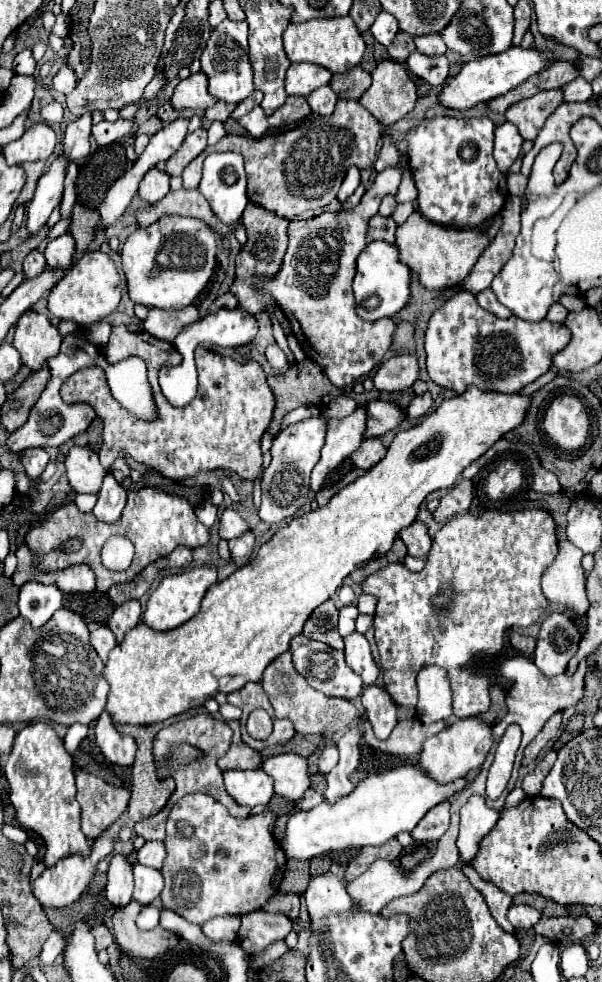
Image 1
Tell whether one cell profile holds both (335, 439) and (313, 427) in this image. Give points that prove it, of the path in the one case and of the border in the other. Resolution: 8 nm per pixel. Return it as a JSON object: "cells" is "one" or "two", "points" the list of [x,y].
{"cells":"two","points":[[310,490],[309,483],[311,473],[314,469],[314,466],[320,461],[321,449],[324,447],[325,444],[325,437],[328,429],[328,419]]}

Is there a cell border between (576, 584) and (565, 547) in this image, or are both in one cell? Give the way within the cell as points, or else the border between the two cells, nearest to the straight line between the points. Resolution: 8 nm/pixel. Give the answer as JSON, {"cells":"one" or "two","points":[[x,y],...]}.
{"cells":"one","points":[[569,566]]}

